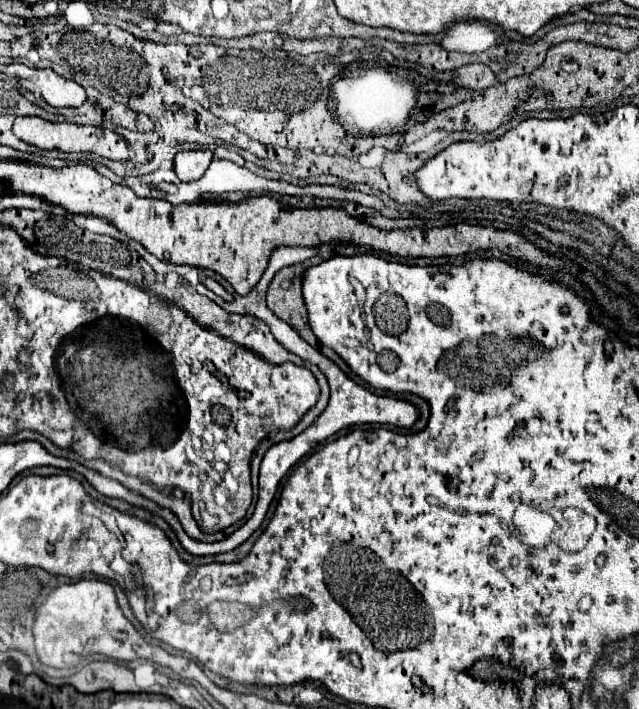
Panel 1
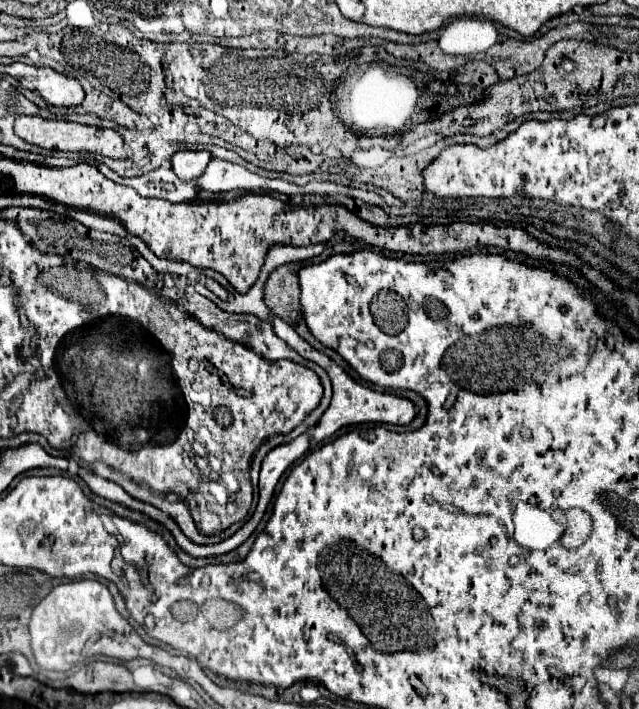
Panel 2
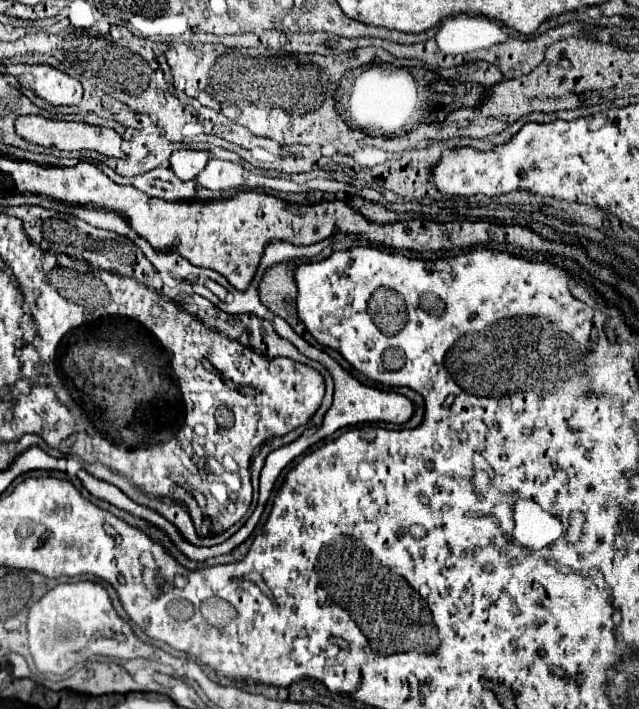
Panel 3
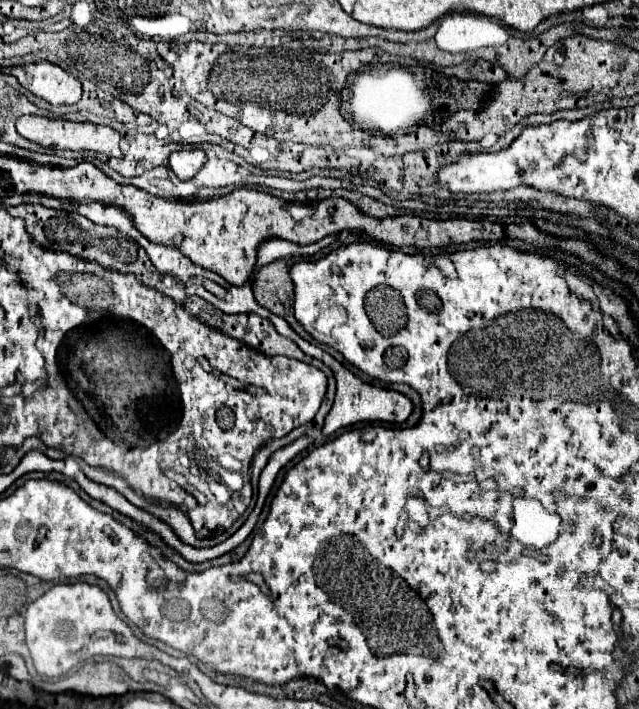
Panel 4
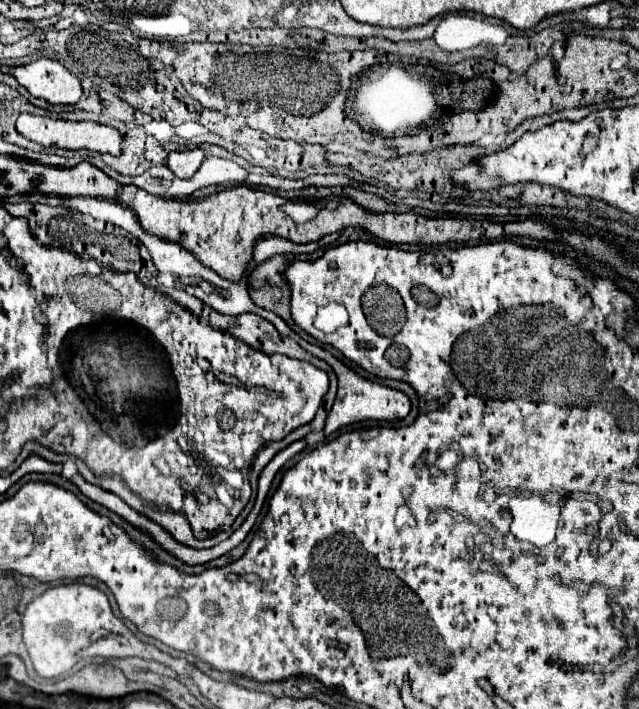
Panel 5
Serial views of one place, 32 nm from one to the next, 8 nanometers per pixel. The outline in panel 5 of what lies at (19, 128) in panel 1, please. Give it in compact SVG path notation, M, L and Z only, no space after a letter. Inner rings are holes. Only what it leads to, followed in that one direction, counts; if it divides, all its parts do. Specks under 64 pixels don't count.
M20 114L16 120L16 130L26 136L28 140L34 140L42 146L58 146L66 150L94 150L102 154L112 154L120 156L120 132L112 126L102 126L96 122L68 122L68 120L54 120L54 118L44 118L44 116L34 116L34 114Z

